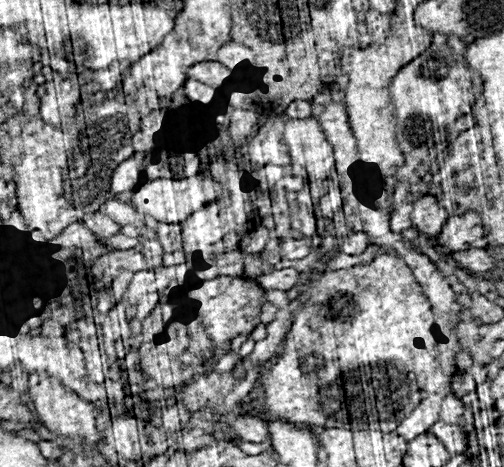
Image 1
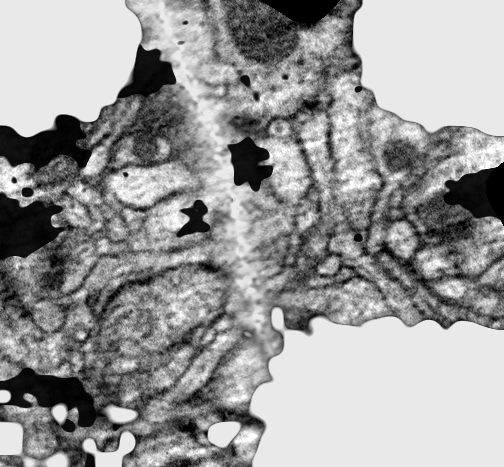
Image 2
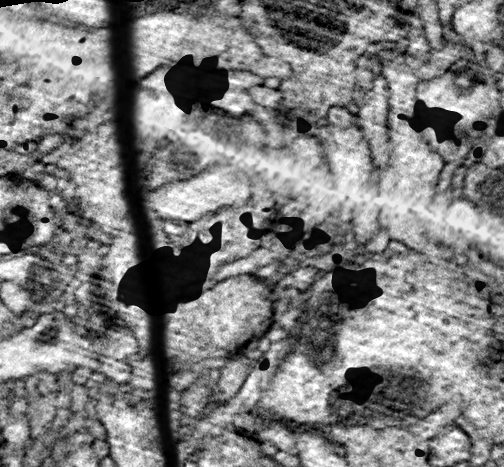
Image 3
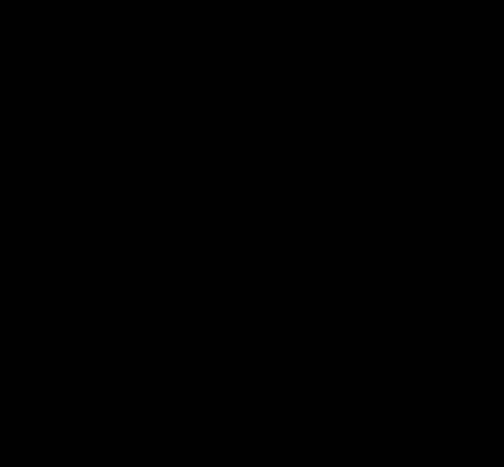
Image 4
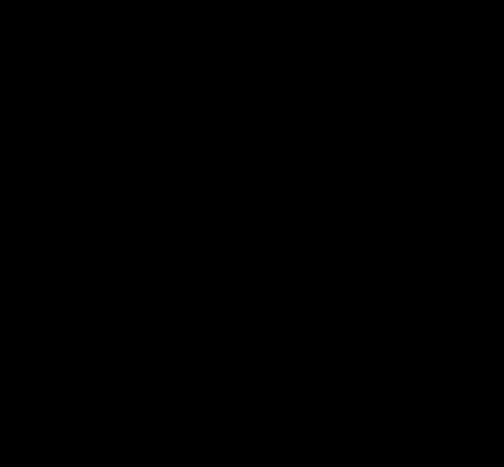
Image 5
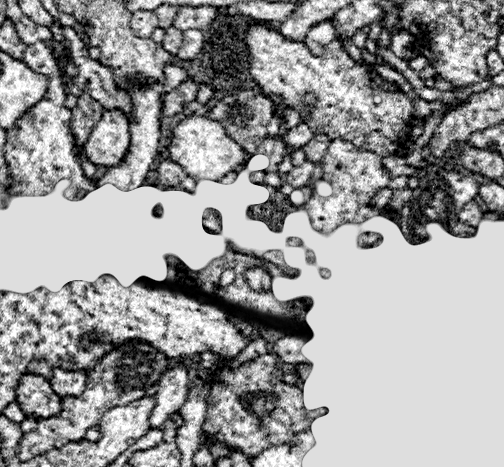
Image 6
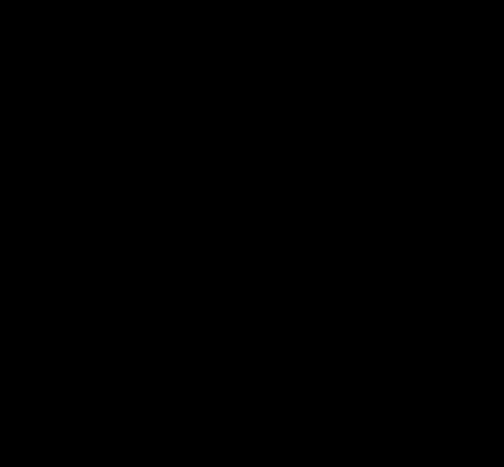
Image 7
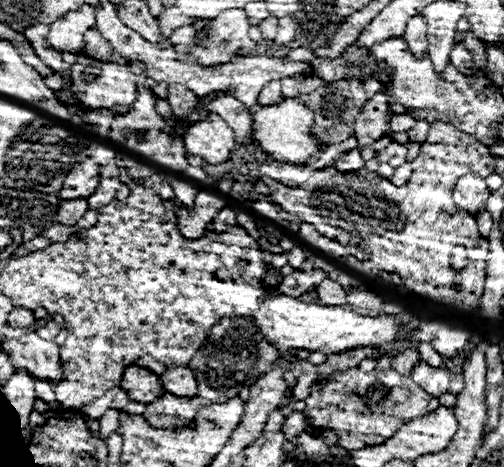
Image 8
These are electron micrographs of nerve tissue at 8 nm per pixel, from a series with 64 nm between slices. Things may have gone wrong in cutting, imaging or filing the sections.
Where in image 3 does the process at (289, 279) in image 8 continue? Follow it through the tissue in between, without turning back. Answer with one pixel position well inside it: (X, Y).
(193, 400)

